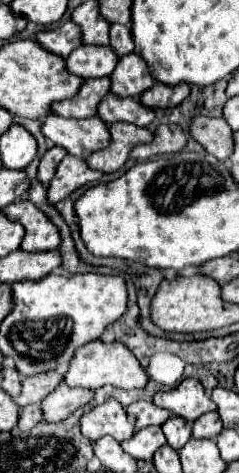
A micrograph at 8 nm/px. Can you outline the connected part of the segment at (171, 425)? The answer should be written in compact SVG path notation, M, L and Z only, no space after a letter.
M169 417L163 425L161 425L165 437L167 437L167 443L179 451L189 439L191 439L191 425L181 419L181 417Z

